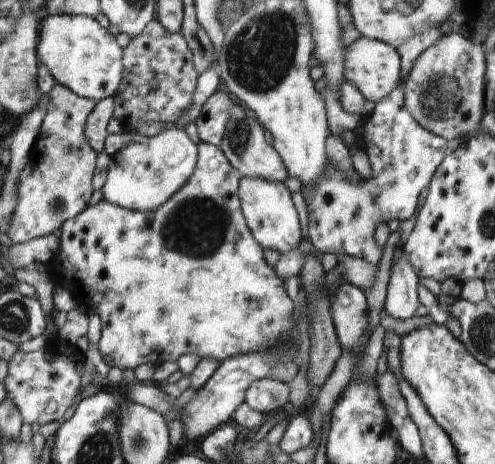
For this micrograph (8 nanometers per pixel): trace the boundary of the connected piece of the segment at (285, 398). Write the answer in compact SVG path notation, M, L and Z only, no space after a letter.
M263 378L250 384L243 402L252 410L270 416L289 401L288 385L278 379Z

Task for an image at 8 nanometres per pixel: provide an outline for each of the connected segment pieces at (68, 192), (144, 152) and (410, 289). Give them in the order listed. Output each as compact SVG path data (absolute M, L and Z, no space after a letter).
M55 83L47 94L47 111L41 122L40 144L35 144L36 156L31 152L26 169L17 186L17 206L10 219L6 236L14 244L38 237L57 234L66 221L82 213L92 194L92 174L98 152L89 145L85 125L96 102L74 94L69 87Z
M169 126L155 136L130 134L131 141L113 154L107 179L102 186L103 199L128 210L152 212L186 184L197 161L197 145L184 128Z
M403 252L397 259L393 259L384 305L386 314L400 320L414 316L420 305L416 290L419 280L420 277Z

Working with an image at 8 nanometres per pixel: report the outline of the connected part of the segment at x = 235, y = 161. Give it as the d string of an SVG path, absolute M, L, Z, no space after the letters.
M234 103L230 107L229 121L218 147L240 177L258 177L284 183L289 176L288 171L280 155L264 139L264 131L256 117L245 115L244 107Z

